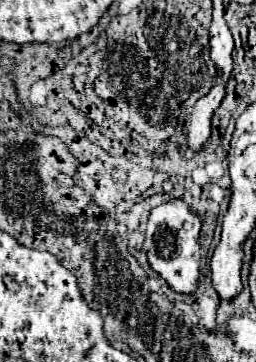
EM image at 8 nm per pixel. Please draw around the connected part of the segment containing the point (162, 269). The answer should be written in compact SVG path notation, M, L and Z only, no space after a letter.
M173 199L165 205L159 205L149 215L145 231L145 251L149 265L177 293L191 295L197 291L199 261L201 261L199 231L201 231L201 219L193 215L193 211L181 199Z

